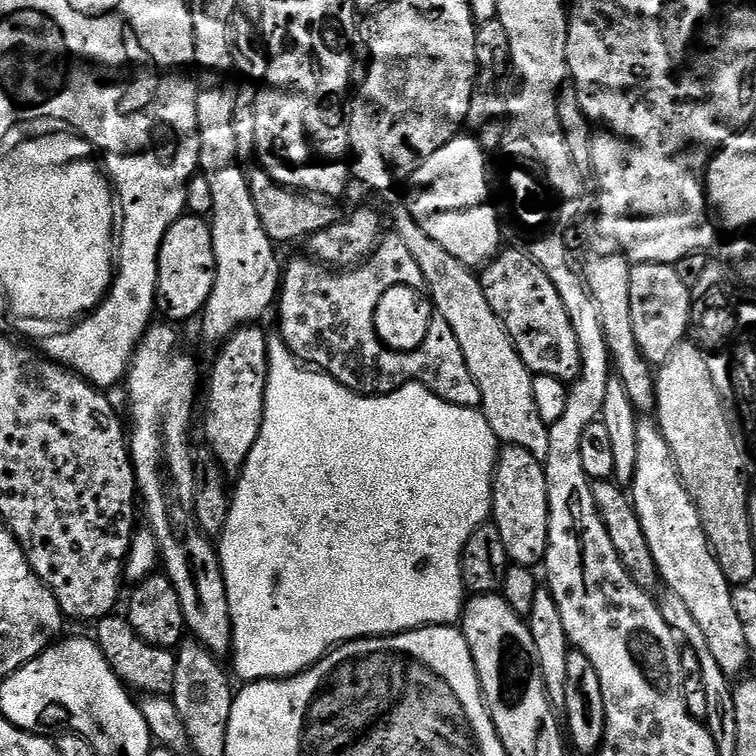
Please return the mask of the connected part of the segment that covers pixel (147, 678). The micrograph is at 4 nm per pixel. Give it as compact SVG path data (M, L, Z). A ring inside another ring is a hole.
M113 614L103 616L95 621L94 639L102 654L108 659L108 664L116 677L129 689L137 688L140 694L163 696L171 693L174 682L176 652L167 648L159 648L146 642L128 625L123 615Z

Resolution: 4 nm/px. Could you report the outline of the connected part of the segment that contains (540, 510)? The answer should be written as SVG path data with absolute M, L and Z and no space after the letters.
M518 446L501 447L500 454L496 457L496 472L492 476L491 519L498 526L498 534L502 534L502 546L506 546L506 554L513 565L535 569L543 561L546 550L548 549L548 483L546 482L543 463L538 458L534 458L534 454L526 454L526 450L522 450Z

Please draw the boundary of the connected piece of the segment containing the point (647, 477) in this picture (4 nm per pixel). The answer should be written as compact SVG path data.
M650 418L638 423L638 462L634 466L630 495L642 522L642 534L646 534L646 542L650 542L650 554L654 554L663 587L674 590L674 594L686 602L690 614L694 614L694 622L698 622L702 634L706 634L710 654L714 654L725 675L739 677L739 672L748 664L750 650L742 635L742 622L738 622L734 611L733 585L728 583L722 566L718 566L712 555L700 515L682 482L674 454L658 424Z

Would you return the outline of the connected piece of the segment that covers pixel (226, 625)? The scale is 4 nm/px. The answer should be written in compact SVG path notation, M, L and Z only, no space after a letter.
M149 327L145 332L135 356L132 357L132 367L126 377L128 404L132 407L132 424L136 427L130 432L130 455L136 468L136 487L142 501L143 515L144 512L148 515L147 527L160 548L163 571L174 590L178 590L178 602L182 602L185 629L206 651L217 658L223 658L232 651L232 619L217 549L213 541L205 536L196 524L194 470L190 448L188 452L188 427L192 424L192 403L196 400L196 364L180 349L180 340L172 329L175 327L156 327Z

